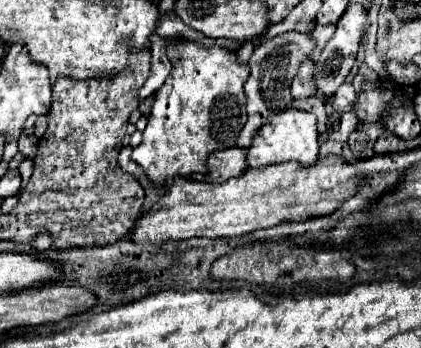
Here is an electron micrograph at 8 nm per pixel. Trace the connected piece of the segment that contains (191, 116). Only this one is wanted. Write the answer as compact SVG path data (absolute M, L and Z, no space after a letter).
M181 40L169 46L169 60L173 64L171 74L155 94L155 102L153 102L141 144L131 152L131 160L145 170L145 174L153 184L165 184L173 176L189 176L195 172L207 174L207 166L205 166L207 156L213 150L231 148L247 120L247 110L245 110L247 98L243 92L243 84L249 76L249 64L241 64L233 48L217 46L217 44L209 48L197 42Z

